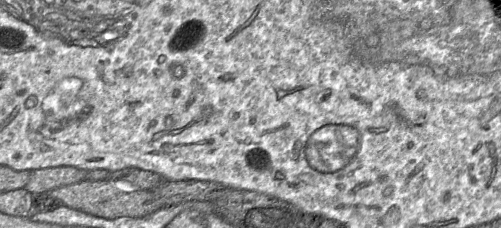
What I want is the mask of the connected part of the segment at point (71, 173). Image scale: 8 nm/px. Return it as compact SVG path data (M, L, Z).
M59 166L31 171L30 178L24 187L32 194L42 194L51 190L80 182L87 178L85 170L74 166Z

